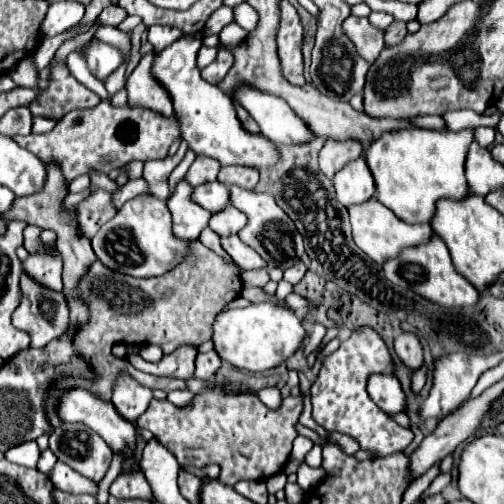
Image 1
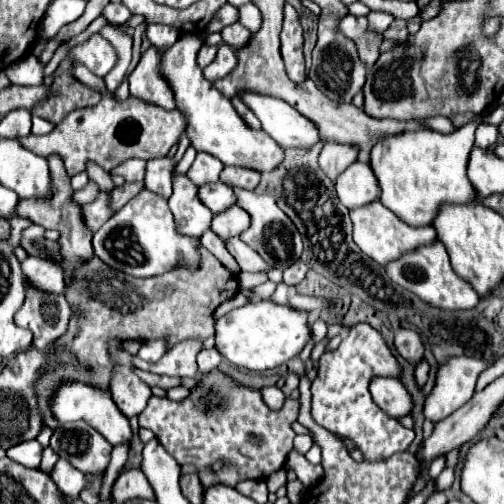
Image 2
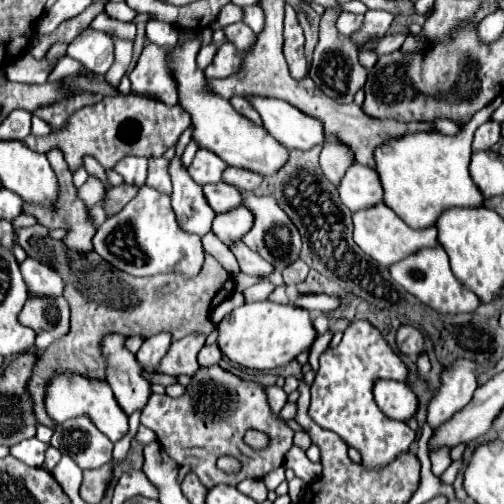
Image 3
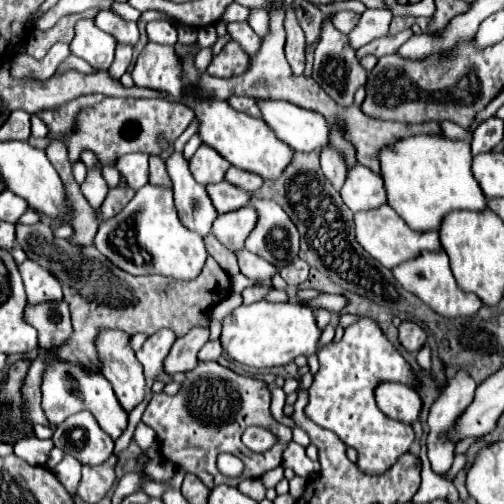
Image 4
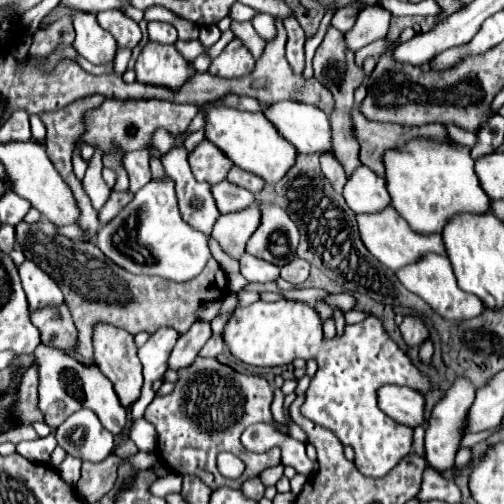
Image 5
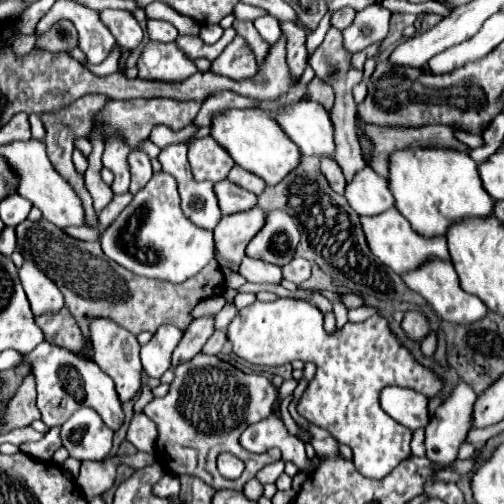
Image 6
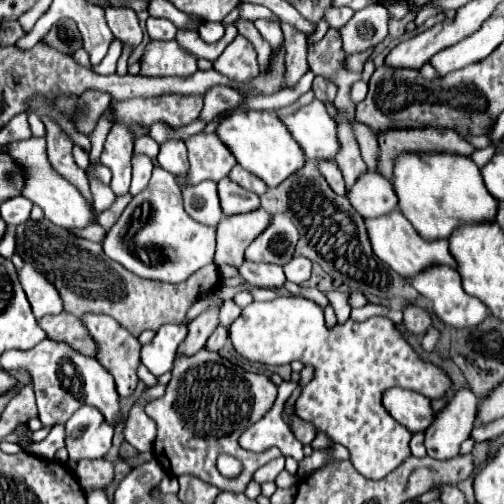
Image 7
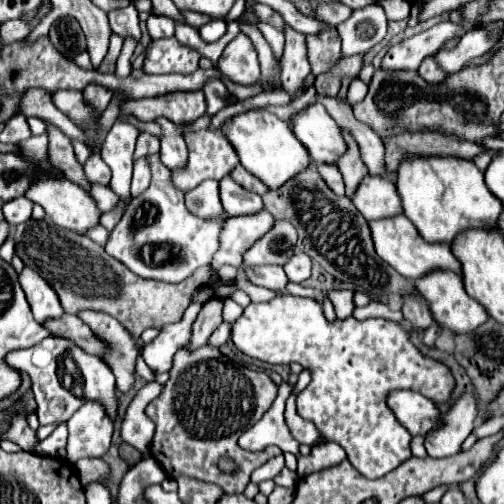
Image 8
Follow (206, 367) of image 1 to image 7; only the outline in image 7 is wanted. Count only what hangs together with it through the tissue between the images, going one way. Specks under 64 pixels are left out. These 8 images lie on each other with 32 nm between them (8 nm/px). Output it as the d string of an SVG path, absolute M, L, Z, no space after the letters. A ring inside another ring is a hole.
M216 328L205 345L206 350L218 352L228 340L228 328Z

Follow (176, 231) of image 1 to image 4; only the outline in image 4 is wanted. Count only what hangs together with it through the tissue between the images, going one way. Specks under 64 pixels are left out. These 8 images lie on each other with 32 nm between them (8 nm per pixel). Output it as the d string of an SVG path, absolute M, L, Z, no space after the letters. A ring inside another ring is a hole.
M174 152L166 160L166 168L172 178L174 206L180 222L188 230L206 236L212 230L212 220L216 220L218 212L216 208L212 208L208 194L204 192L204 186L192 178L188 162L178 152Z

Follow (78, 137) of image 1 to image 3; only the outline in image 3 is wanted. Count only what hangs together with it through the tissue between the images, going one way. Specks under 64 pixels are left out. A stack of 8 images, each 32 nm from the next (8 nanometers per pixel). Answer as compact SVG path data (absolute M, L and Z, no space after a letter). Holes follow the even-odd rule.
M128 94L126 98L104 96L98 104L76 110L60 130L54 130L48 136L30 134L22 142L34 152L42 154L48 154L50 150L58 148L64 154L70 172L84 166L84 156L96 158L108 170L114 168L126 156L162 156L170 146L178 142L180 134L186 128L188 116L184 116L184 110L178 104L168 108L156 100L132 94Z

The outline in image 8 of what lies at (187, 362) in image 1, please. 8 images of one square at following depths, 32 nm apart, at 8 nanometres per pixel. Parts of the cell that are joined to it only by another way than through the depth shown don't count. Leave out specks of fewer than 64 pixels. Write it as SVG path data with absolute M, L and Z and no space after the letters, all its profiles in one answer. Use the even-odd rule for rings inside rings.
M216 298L216 300L210 300L202 312L198 314L198 318L194 320L192 324L192 338L190 338L190 344L186 346L186 350L196 350L200 346L204 346L210 338L210 334L220 326L222 322L222 306L224 306L224 300L222 298Z

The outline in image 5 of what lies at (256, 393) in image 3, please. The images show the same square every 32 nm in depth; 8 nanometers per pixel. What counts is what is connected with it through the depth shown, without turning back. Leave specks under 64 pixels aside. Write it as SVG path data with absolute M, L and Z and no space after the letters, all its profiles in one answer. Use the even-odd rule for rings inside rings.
M196 358L196 364L192 364L192 368L184 368L184 372L178 374L180 380L176 382L176 390L168 396L156 396L144 412L144 418L158 432L158 456L174 472L194 474L212 490L222 486L240 489L244 480L254 478L262 470L280 464L280 448L272 448L264 454L254 454L248 452L240 442L240 434L250 424L272 424L272 388L264 378L238 374L230 366L224 366L214 358ZM218 452L236 454L246 464L244 474L236 480L224 478L216 468Z

